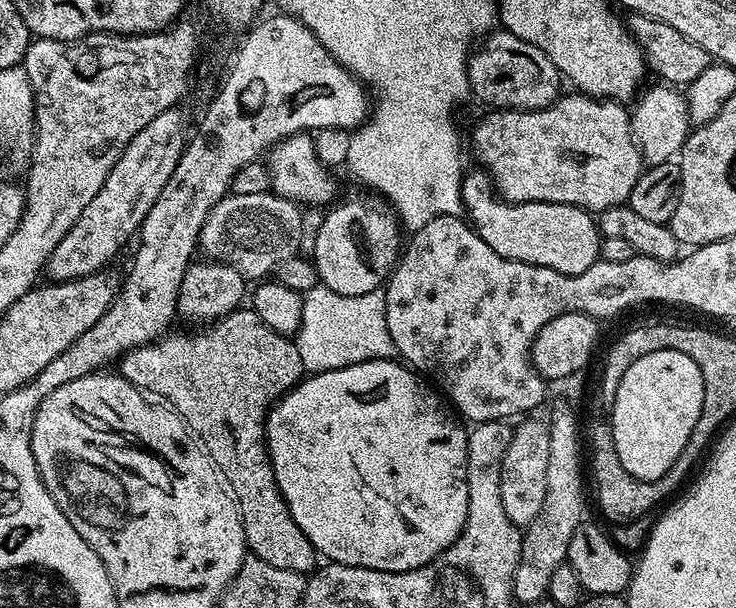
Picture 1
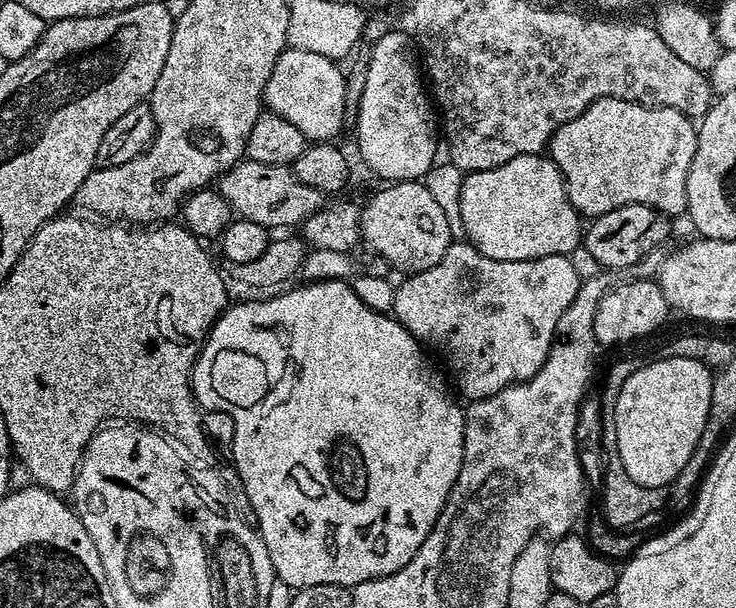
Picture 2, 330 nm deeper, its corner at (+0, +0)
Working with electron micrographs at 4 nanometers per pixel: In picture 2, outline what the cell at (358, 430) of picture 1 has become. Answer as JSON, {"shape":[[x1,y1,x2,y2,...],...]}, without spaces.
{"shape":[[347,279,313,280,301,285,301,288,284,290,289,292,269,295,272,296,269,300,244,300,225,308,209,330,200,357,192,367,192,393,201,408,223,414,230,421,232,460,236,463,244,496,256,515,254,524,270,554,275,579,286,582,293,590,323,584,337,584,351,590,367,580,377,580,402,570,402,566,418,554,418,546,426,542,434,522,438,522,438,514,442,514,442,506,446,506,446,498,450,498,450,490,462,466,464,408,452,401,444,385,445,377,432,369,420,341,389,313,376,312,366,306,366,302,354,294]]}

